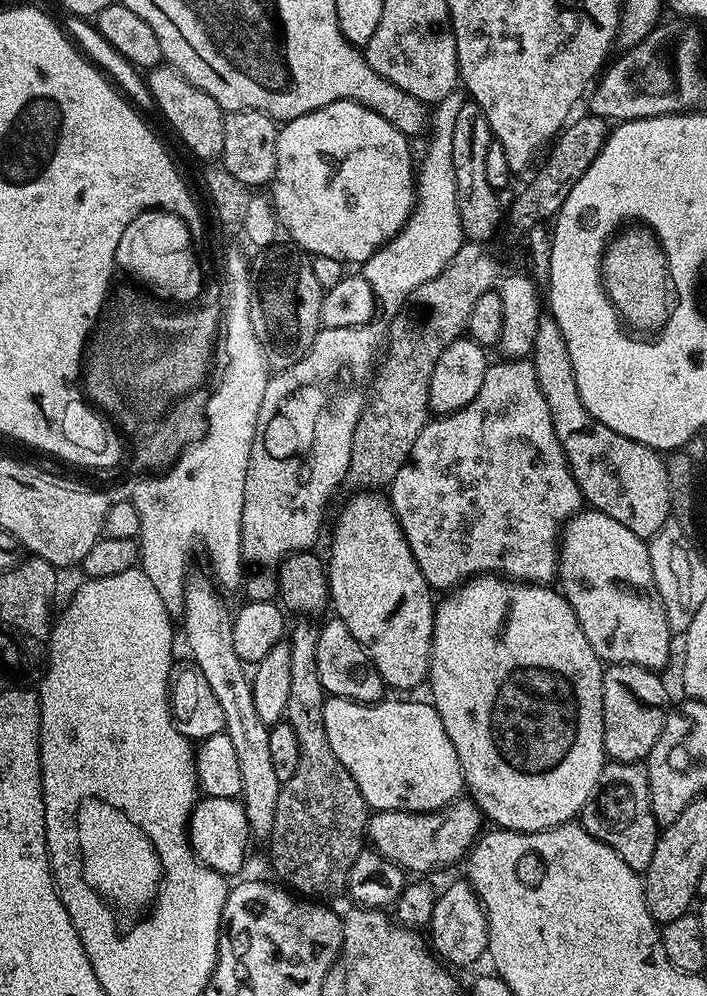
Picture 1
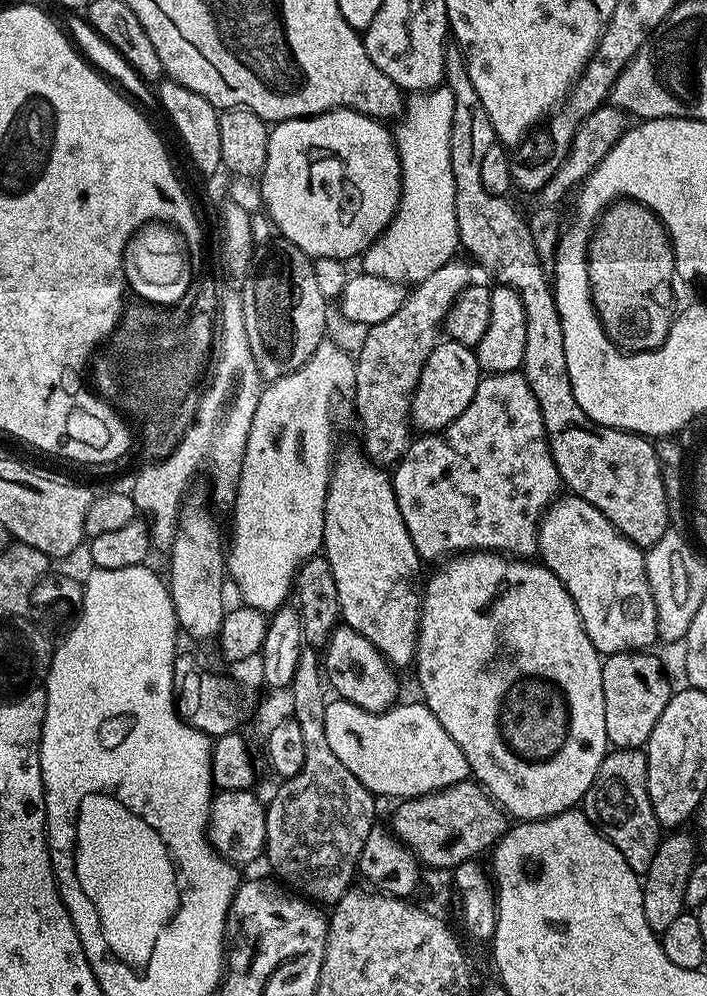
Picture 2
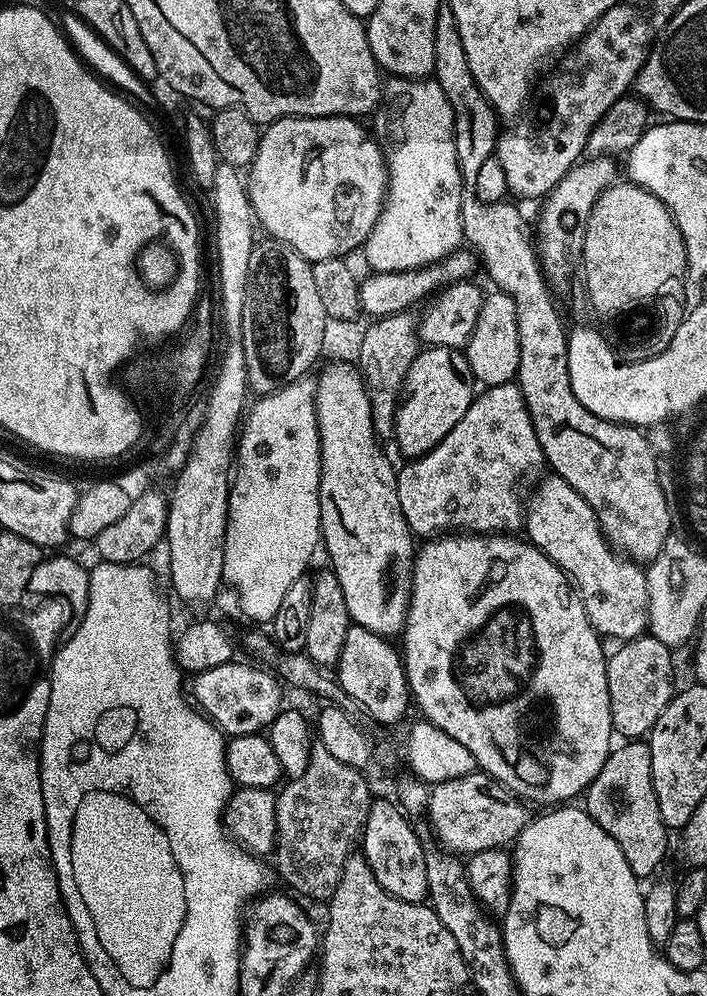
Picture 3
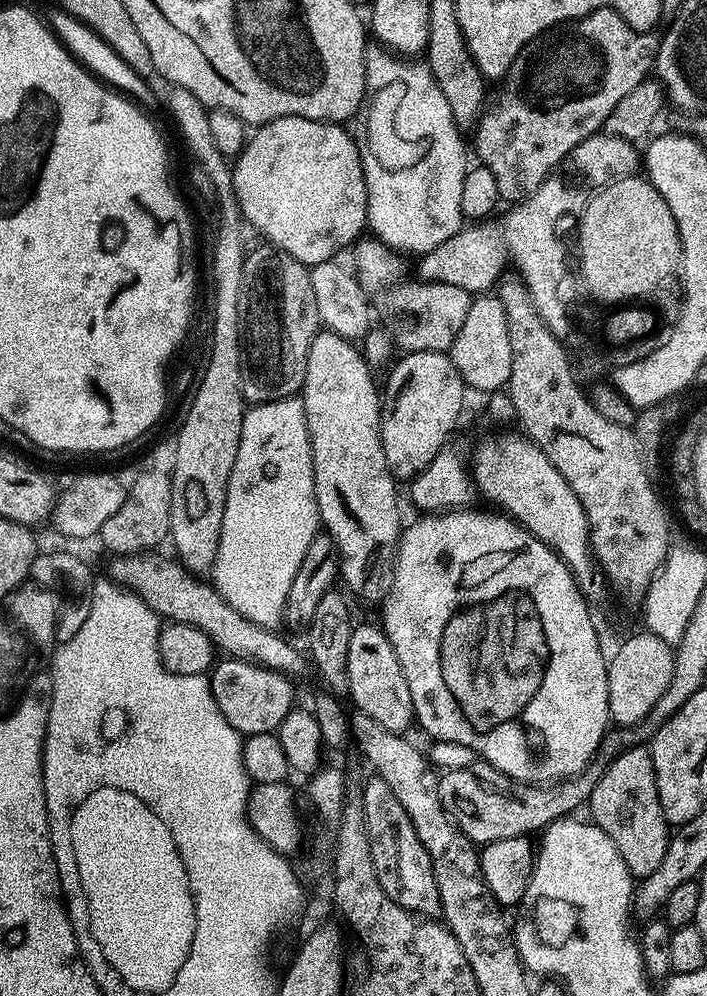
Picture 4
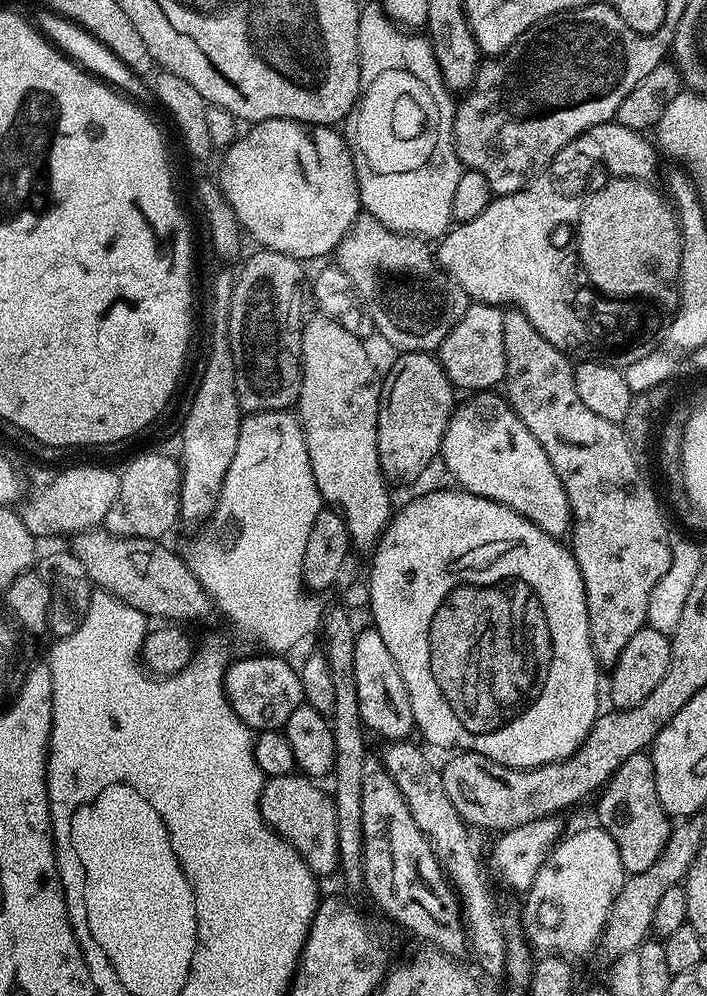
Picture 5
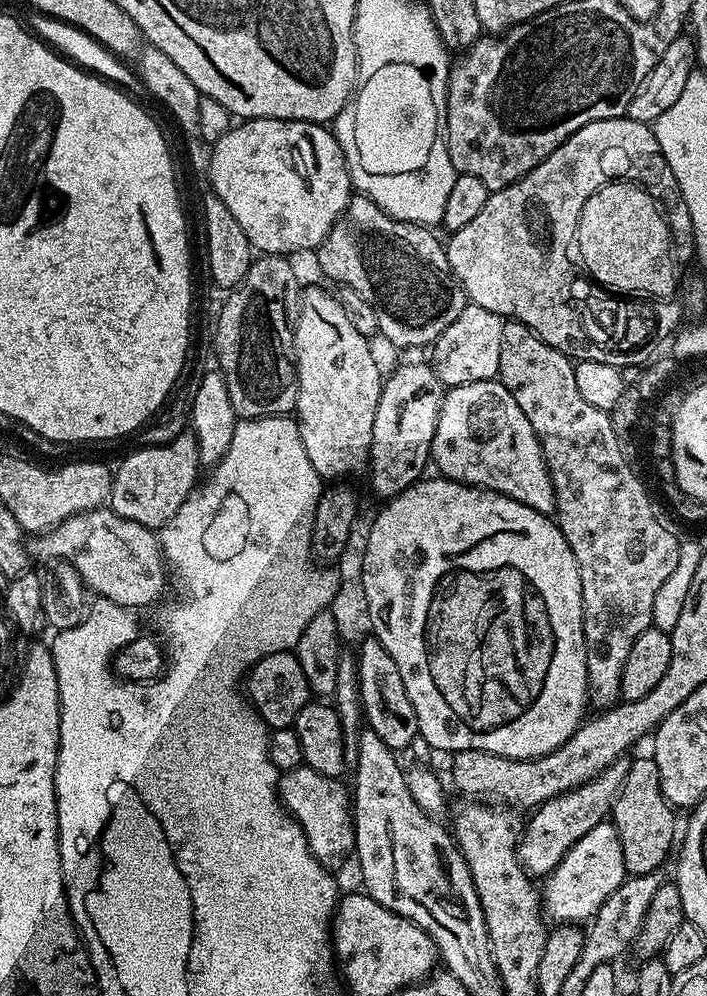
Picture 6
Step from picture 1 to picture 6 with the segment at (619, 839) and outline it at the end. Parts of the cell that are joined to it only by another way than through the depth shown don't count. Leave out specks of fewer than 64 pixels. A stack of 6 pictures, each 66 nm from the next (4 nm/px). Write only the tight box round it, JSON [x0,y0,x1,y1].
[611,754,678,876]

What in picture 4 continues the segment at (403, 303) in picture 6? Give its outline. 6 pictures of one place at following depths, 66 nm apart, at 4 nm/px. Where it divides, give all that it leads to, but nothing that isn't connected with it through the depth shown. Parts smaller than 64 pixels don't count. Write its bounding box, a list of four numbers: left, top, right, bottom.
[354,238,473,352]

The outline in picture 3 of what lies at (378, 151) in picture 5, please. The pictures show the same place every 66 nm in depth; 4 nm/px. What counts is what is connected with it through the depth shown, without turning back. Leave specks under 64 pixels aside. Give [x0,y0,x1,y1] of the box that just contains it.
[362,78,466,272]

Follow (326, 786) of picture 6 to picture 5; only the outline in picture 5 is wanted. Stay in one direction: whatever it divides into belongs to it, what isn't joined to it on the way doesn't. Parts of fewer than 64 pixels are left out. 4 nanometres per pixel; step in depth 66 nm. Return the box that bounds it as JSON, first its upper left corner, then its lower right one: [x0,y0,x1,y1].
[260,776,340,878]

